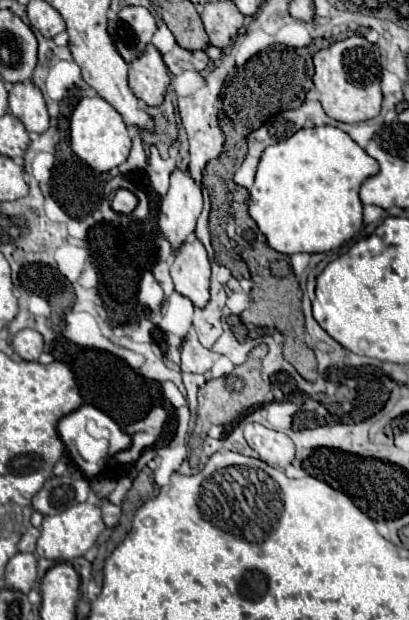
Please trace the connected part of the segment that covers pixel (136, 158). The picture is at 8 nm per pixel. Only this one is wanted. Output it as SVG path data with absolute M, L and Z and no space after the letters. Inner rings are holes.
M137 136L133 140L133 148L131 148L131 154L129 158L117 168L119 174L129 174L129 172L135 172L135 170L143 170L143 164L145 162L145 150L143 150L143 140Z

